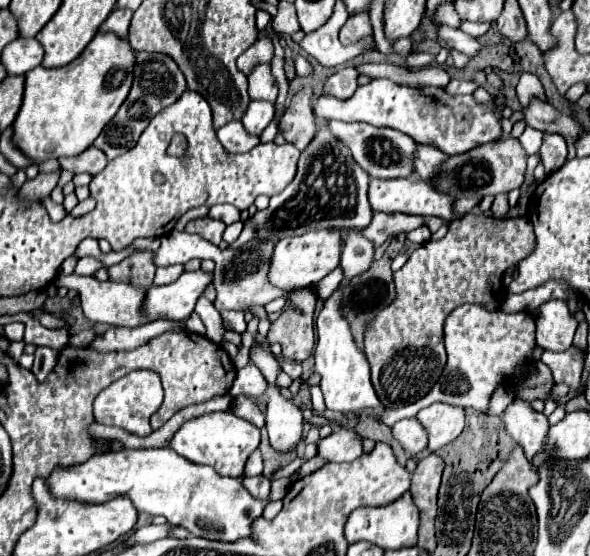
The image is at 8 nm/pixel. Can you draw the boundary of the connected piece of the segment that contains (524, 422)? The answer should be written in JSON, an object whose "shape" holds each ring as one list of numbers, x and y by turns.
{"shape":[[512,401,508,409,502,413,502,421,506,423,508,435,522,445,524,455,532,463,536,453,546,451,546,437,550,423,542,413,530,409,526,401]]}

